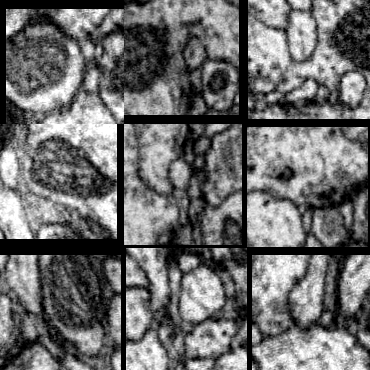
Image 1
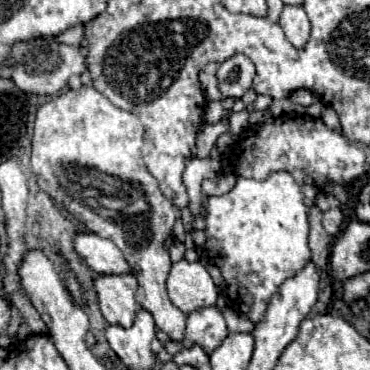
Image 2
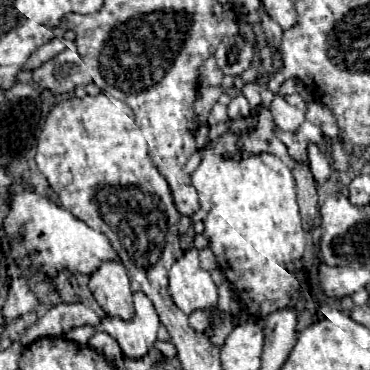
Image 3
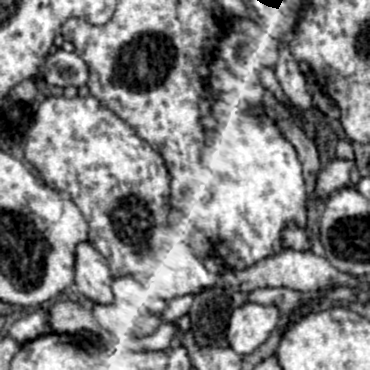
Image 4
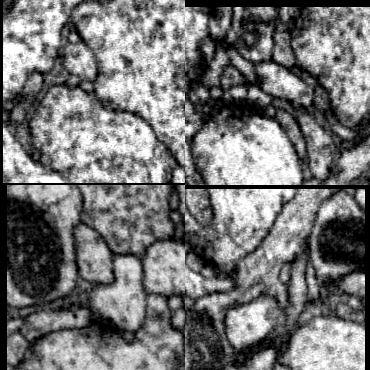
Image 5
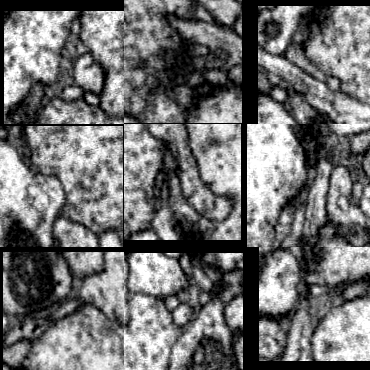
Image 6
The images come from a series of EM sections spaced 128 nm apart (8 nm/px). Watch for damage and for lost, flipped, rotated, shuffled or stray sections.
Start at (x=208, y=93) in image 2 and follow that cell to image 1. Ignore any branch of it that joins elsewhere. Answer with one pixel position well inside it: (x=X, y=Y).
(x=195, y=53)

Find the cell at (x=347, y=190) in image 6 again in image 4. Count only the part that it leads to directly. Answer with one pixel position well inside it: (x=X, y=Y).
(x=361, y=237)

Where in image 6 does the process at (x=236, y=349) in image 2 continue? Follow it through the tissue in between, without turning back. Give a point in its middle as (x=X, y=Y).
(x=272, y=293)

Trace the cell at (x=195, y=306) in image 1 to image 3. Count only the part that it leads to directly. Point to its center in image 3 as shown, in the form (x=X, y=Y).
(x=191, y=288)

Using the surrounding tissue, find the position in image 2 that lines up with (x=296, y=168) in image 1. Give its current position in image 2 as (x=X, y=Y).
(x=298, y=165)

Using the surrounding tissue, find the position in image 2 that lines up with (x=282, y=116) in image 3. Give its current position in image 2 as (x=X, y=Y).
(x=289, y=122)

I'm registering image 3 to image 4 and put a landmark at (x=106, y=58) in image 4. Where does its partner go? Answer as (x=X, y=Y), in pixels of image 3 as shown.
(x=101, y=47)

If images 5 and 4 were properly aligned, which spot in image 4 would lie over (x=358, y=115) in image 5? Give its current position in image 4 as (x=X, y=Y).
(x=361, y=104)

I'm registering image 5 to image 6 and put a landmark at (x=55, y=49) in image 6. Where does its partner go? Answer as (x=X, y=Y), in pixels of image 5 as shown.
(x=54, y=36)

